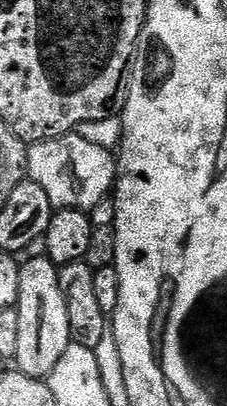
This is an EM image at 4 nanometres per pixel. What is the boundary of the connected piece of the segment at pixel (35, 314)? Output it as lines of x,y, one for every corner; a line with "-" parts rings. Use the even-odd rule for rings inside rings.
27,258
20,265
20,296
17,311
20,316
20,340
16,347
16,365
21,373
49,379
60,356
70,347
68,328
68,304
64,304
64,292
60,292
59,267
49,258

